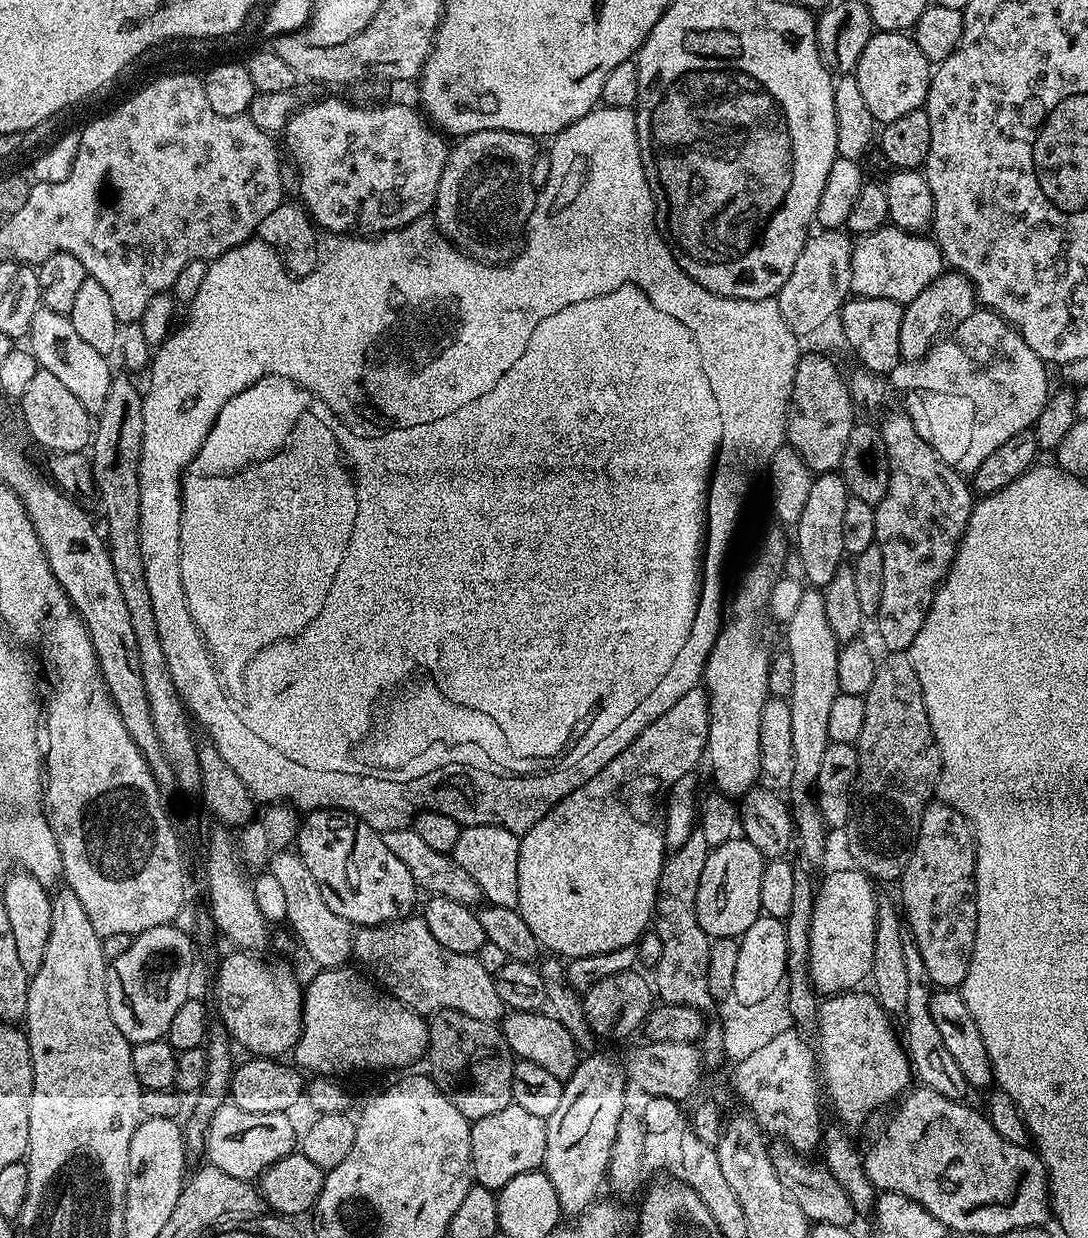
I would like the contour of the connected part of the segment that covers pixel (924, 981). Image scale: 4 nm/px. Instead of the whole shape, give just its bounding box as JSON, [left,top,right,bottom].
[902,939,970,1101]

